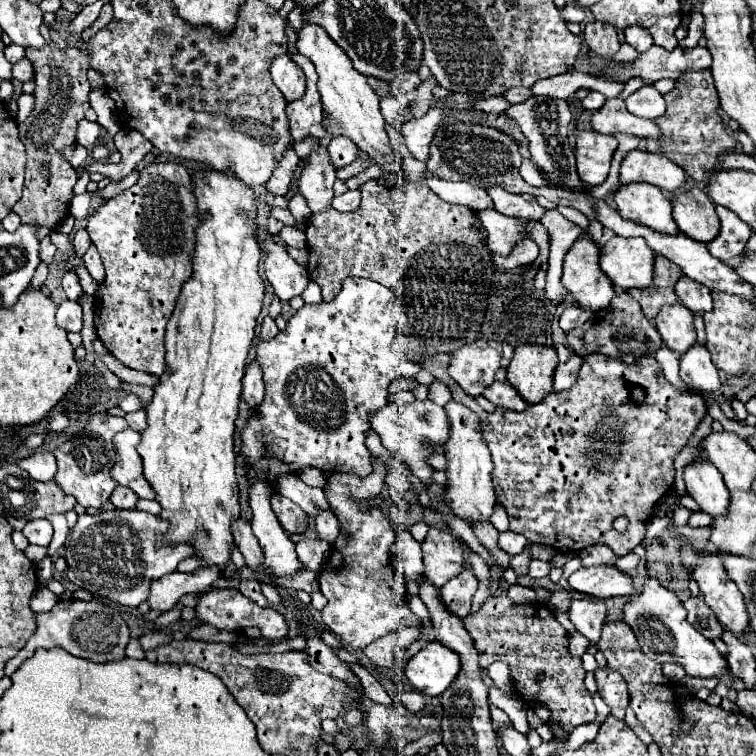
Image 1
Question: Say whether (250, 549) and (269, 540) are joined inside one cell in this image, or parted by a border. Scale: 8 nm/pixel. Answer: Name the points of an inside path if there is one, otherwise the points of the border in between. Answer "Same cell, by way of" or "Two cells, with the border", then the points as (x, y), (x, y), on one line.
Two cells, with the border (251, 522), (252, 531), (261, 547), (261, 566), (269, 569), (272, 575)

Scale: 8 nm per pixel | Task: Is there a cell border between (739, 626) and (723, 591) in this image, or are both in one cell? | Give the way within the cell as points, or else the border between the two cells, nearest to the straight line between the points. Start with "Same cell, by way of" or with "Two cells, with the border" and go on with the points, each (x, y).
Same cell, by way of (738, 618)

